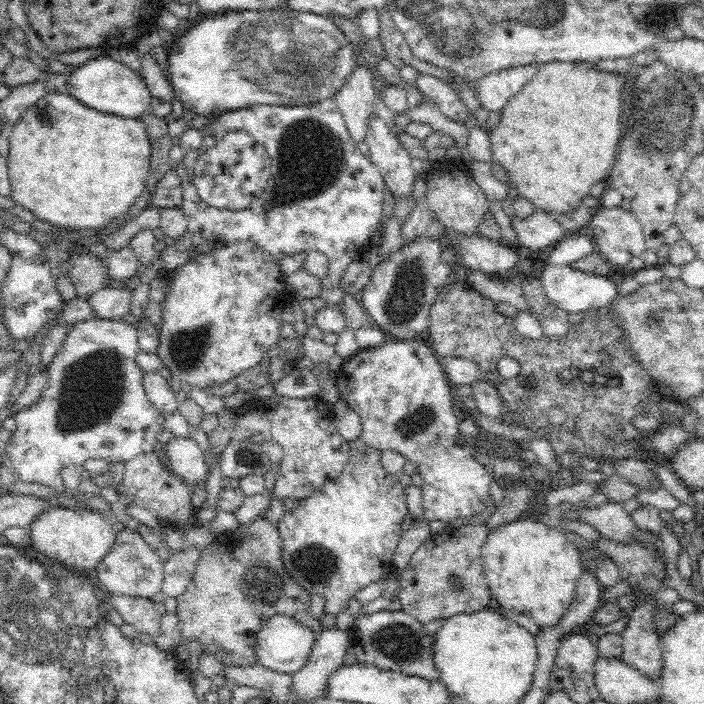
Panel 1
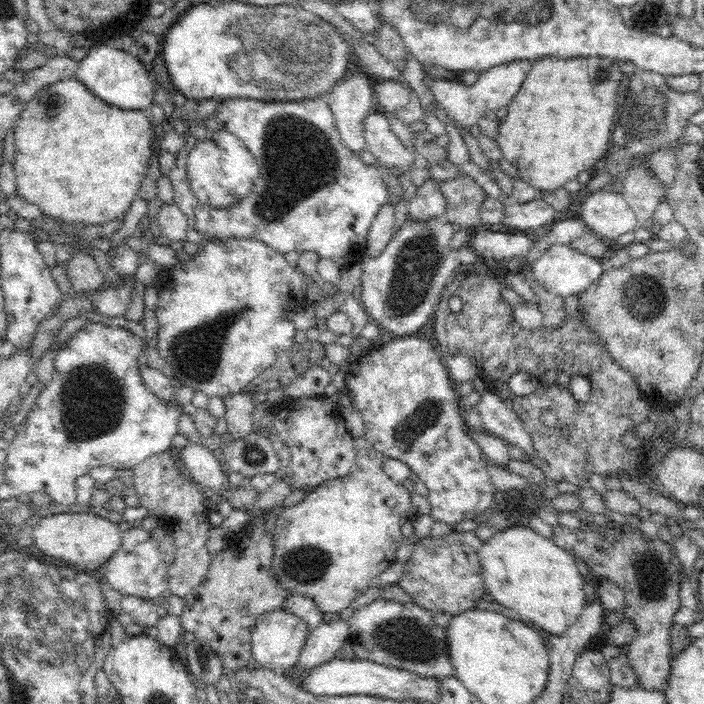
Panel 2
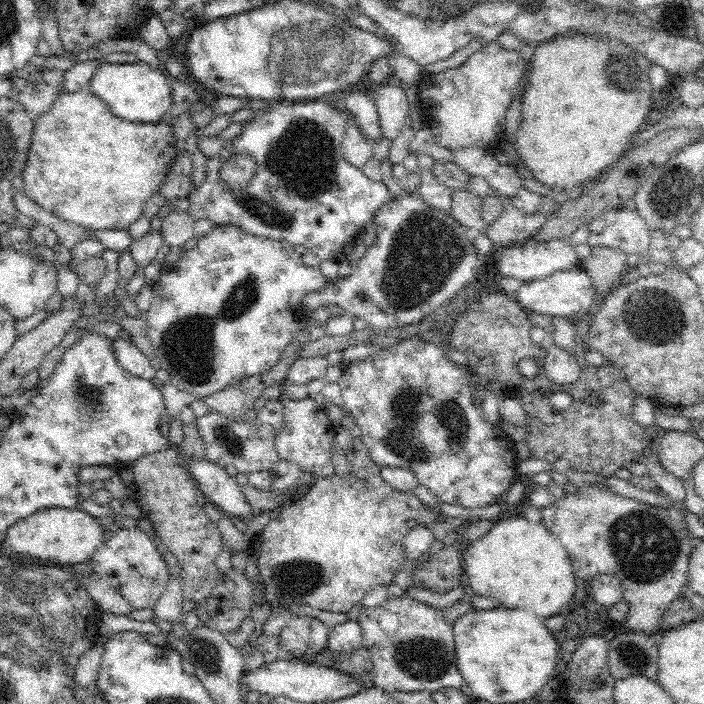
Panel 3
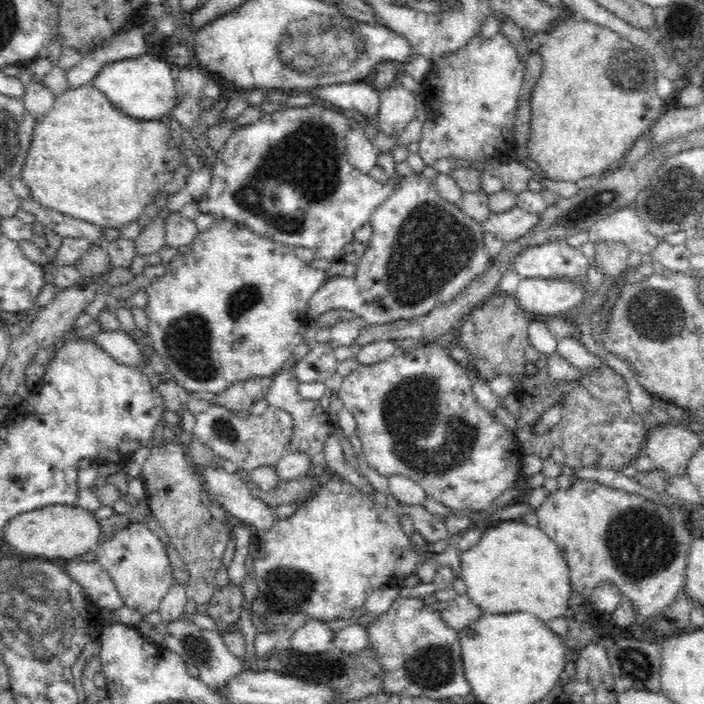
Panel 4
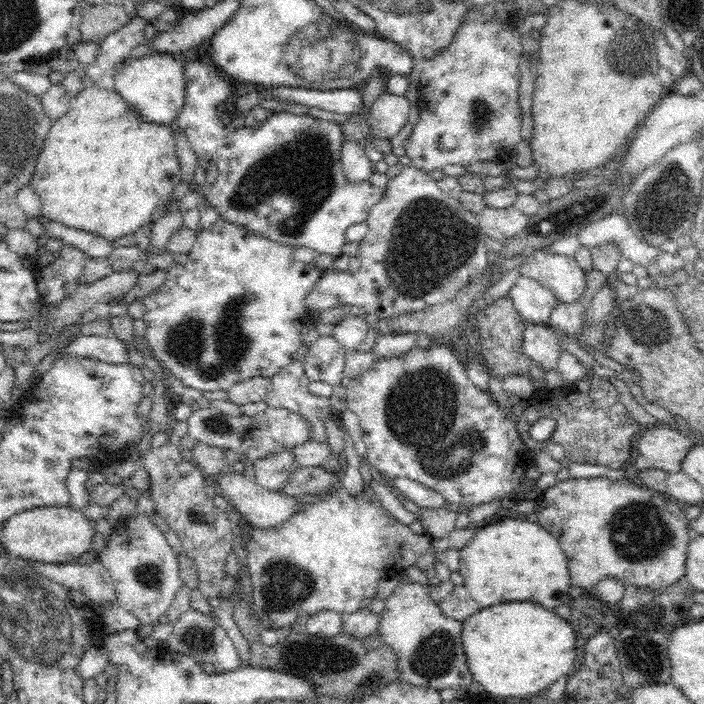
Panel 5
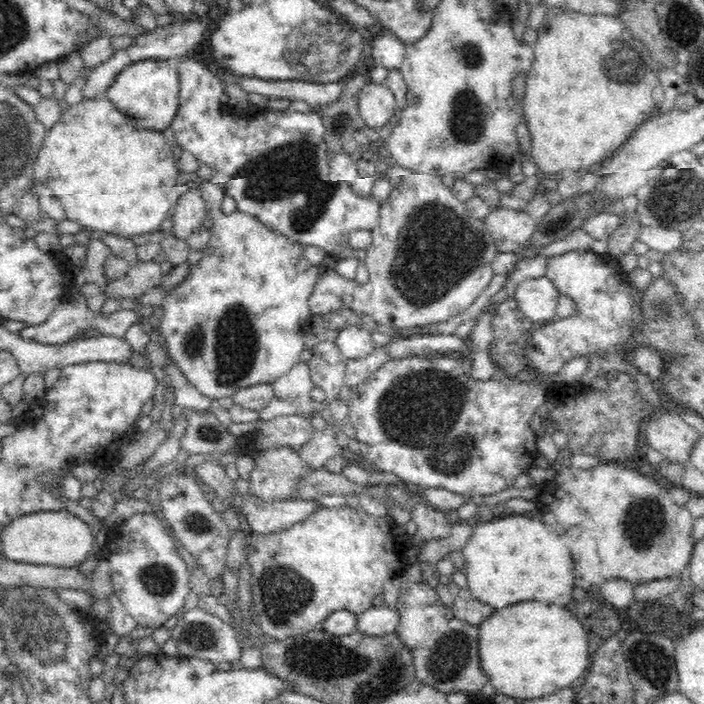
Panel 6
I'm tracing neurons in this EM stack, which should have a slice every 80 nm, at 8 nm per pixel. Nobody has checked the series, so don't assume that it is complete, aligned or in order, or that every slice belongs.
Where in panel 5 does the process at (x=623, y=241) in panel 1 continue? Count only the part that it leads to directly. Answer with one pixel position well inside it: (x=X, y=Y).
(x=613, y=229)

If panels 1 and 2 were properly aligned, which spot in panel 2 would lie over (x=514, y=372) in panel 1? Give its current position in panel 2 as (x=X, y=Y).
(x=507, y=368)

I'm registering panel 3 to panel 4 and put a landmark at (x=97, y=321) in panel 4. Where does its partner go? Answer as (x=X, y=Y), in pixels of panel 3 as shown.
(x=98, y=325)

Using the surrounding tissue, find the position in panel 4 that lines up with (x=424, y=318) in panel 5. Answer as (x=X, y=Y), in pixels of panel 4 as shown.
(x=420, y=323)

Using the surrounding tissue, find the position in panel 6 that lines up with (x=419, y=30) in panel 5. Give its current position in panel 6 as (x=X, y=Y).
(x=406, y=19)

